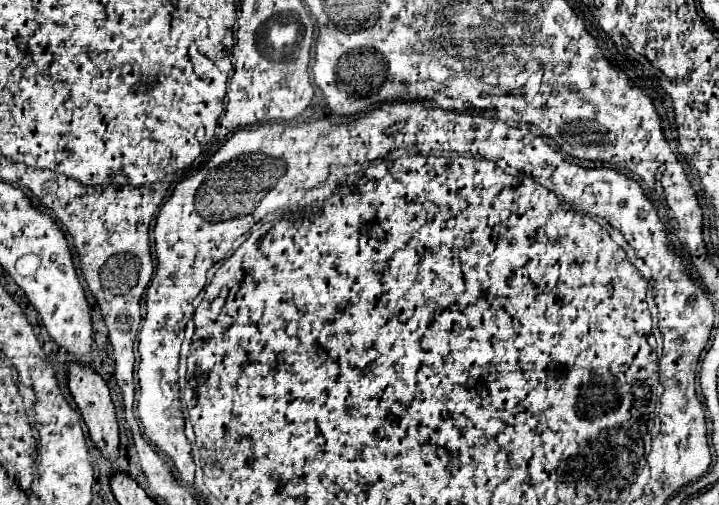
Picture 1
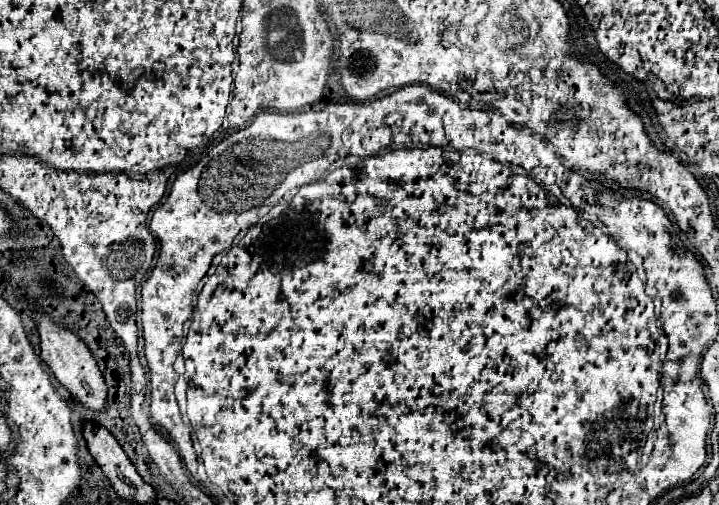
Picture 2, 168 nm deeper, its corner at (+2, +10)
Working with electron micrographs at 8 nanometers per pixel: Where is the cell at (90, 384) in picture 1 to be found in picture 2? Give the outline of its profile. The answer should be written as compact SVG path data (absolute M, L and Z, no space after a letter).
M36 314L36 322L38 322L38 330L40 330L42 360L50 366L50 370L54 372L58 382L62 386L66 386L68 392L76 400L80 400L84 404L84 408L88 408L90 412L104 412L106 404L108 404L108 388L106 388L102 370L98 368L88 346L80 338L76 338L72 332L68 332L66 328L56 326L56 322L52 322L44 314Z

